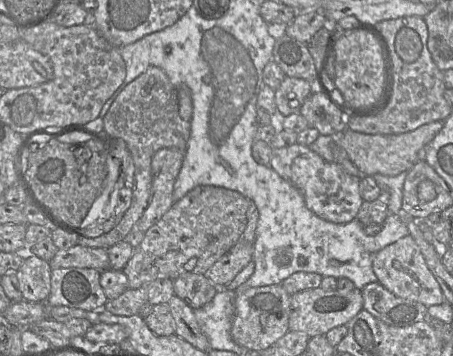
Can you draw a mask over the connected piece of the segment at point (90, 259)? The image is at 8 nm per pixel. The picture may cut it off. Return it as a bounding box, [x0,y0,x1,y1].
[49,244,110,271]

